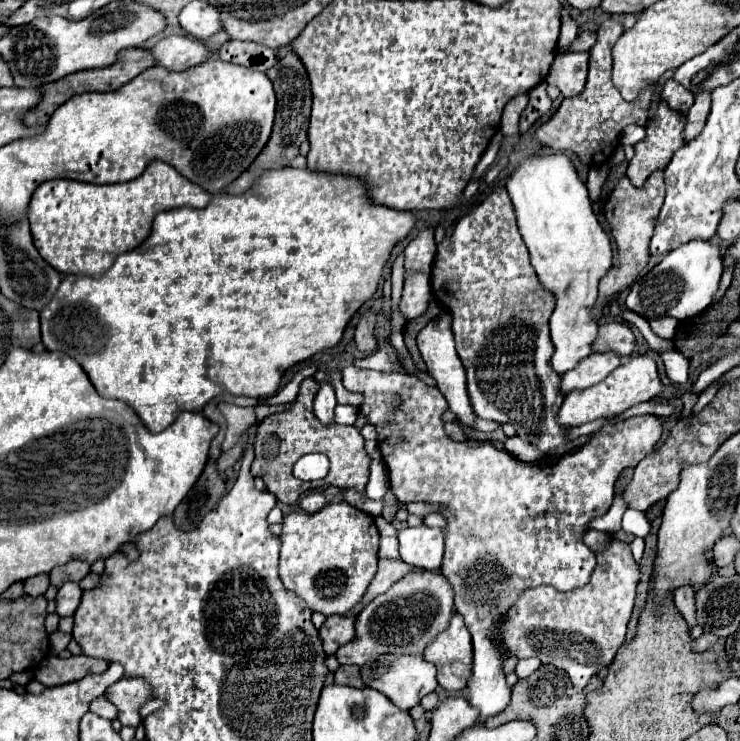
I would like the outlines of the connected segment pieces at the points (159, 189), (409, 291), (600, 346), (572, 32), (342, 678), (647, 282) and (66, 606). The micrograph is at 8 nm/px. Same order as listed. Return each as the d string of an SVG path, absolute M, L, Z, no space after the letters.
M154 160L142 176L126 184L84 184L48 180L30 198L28 220L40 256L62 274L102 276L118 254L138 248L152 230L154 216L168 208L204 208L210 194L178 174L170 164Z
M412 274L404 282L404 294L400 300L400 314L404 316L404 322L412 322L418 318L430 302L432 288L430 288L430 276L428 274Z
M609 322L599 325L598 340L594 342L592 350L604 352L604 350L616 350L622 356L632 354L636 344L636 338L632 330L624 322Z
M574 20L564 22L564 24L562 24L562 30L560 30L560 38L558 38L558 48L560 48L560 50L570 48L570 44L572 44L574 38L576 38L576 34L578 34L576 22L574 22Z
M340 666L334 672L334 682L342 684L342 686L352 686L352 688L364 688L364 682L360 680L358 666Z
M694 238L682 244L680 248L668 252L660 264L656 264L646 276L634 282L626 298L626 306L644 316L646 320L654 320L660 316L686 320L700 314L712 304L720 284L720 276L722 276L720 246L710 240Z
M66 582L56 596L56 614L62 616L72 616L80 604L82 598L82 588L76 582Z

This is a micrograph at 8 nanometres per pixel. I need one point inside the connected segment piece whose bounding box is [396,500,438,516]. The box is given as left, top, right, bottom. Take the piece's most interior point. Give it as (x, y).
(421, 509)

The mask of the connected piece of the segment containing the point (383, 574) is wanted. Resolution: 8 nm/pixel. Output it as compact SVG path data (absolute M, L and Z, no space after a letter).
M380 560L378 562L378 572L376 572L376 576L370 582L368 594L364 594L364 602L360 606L356 606L356 610L350 610L344 616L356 616L378 594L384 594L396 580L400 580L404 574L408 574L408 570L412 570L412 566L410 564L404 564L402 560Z

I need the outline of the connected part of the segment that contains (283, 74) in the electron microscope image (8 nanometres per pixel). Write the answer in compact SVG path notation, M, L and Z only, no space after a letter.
M288 52L274 68L270 68L266 72L266 76L272 80L274 92L276 92L276 98L278 98L272 136L270 136L268 144L264 146L264 150L258 154L256 162L252 162L252 166L244 174L240 174L240 178L236 178L236 182L232 182L232 184L228 184L224 188L226 194L242 194L242 192L250 190L256 184L256 180L266 170L276 170L276 168L288 166L290 160L294 160L300 154L300 144L308 138L308 120L310 120L312 92L310 92L310 82L308 82L306 68L300 62L300 58L294 52Z

